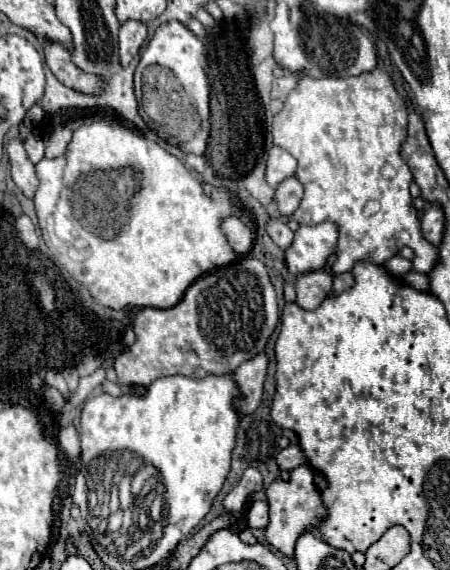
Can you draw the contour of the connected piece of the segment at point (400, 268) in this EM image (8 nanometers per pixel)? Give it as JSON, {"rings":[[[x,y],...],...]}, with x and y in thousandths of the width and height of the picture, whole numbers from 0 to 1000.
{"rings":[[[878,447],[873,454],[864,454],[864,458],[856,461],[856,475],[869,479],[869,482],[878,482],[878,486],[900,482],[900,479],[913,475],[913,458],[909,458],[909,454],[896,454],[891,447]]]}

